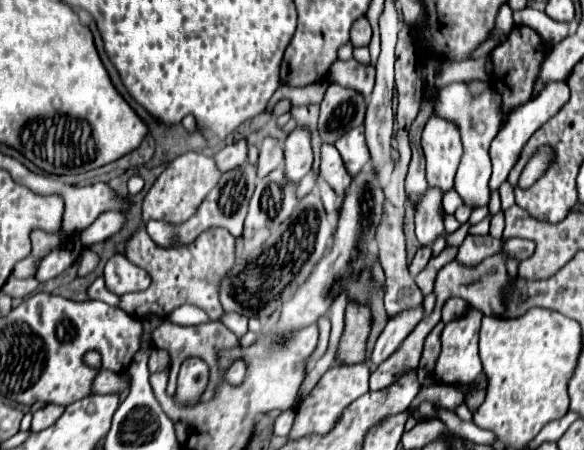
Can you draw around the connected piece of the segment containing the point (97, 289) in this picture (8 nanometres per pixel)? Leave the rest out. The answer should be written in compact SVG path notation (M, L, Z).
M96 278L90 286L88 286L88 298L90 300L102 300L110 306L116 306L118 308L118 302L120 298L116 294L112 294L108 288L104 288L104 280L102 278Z

